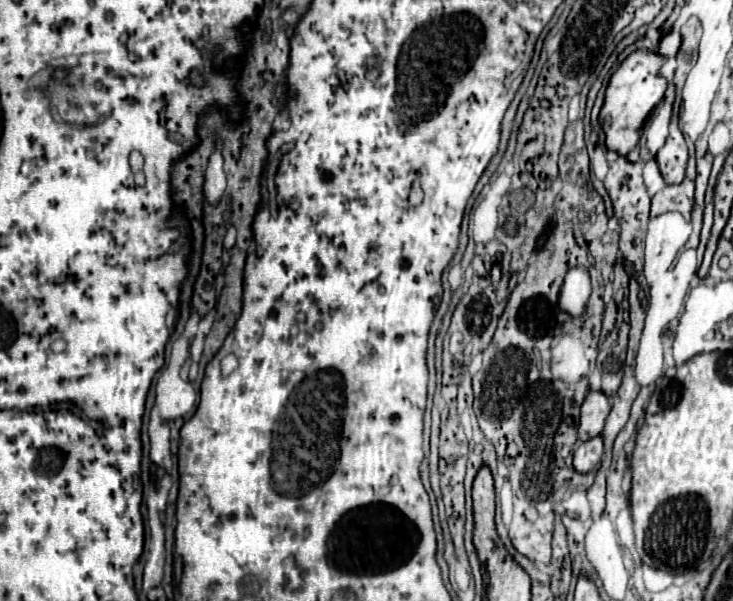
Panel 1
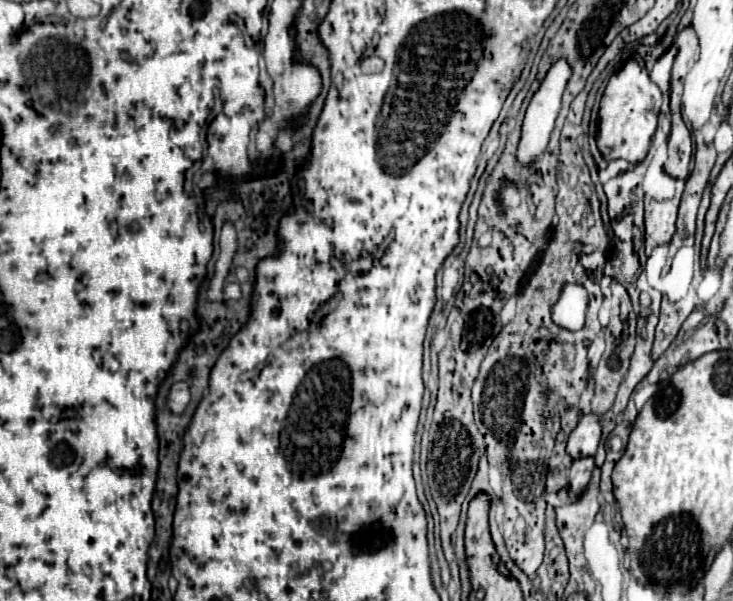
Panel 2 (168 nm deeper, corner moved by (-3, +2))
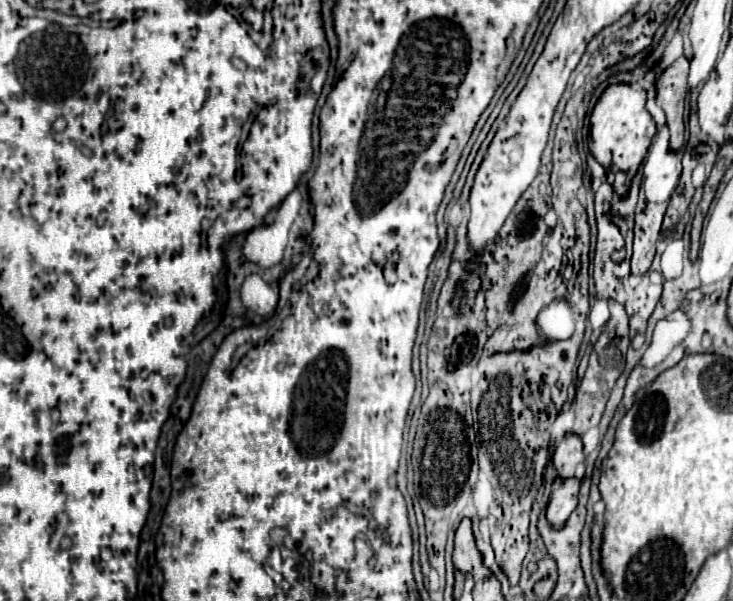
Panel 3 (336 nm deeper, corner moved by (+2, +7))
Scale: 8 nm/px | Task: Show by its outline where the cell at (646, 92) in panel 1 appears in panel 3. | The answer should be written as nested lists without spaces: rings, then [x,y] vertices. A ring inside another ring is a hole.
[[[630,83],[608,85],[608,89],[596,101],[590,117],[590,143],[588,149],[594,159],[606,169],[614,171],[614,189],[618,195],[628,193],[628,185],[636,175],[652,137],[656,135],[656,123],[646,109],[646,91],[636,91]]]

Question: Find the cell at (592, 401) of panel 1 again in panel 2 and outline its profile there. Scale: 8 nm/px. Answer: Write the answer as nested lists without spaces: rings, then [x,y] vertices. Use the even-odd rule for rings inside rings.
[[[595,414],[581,416],[577,428],[569,434],[567,454],[569,454],[573,460],[585,458],[585,456],[595,456],[599,438],[601,438],[599,416],[595,416]]]

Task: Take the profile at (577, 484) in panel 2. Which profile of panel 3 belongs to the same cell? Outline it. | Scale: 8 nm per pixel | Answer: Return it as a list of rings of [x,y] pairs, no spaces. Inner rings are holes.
[[[570,477],[570,479],[560,479],[560,489],[552,491],[546,515],[548,521],[556,527],[564,525],[564,521],[570,517],[570,513],[578,505],[578,489],[580,489],[580,479]]]

